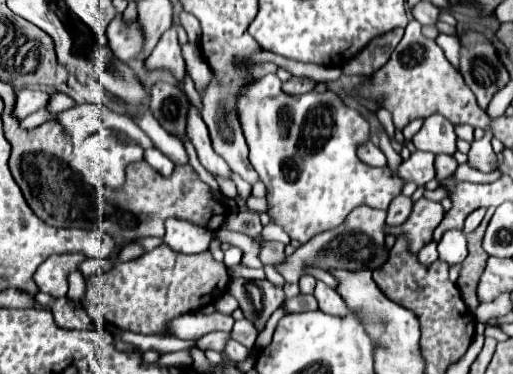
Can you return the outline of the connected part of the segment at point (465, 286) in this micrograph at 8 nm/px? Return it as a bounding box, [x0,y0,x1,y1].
[457,207,495,311]

